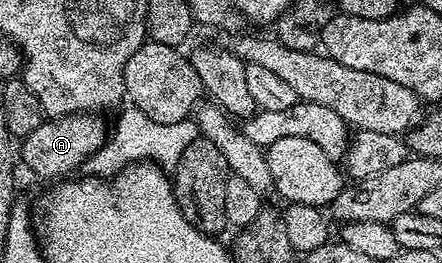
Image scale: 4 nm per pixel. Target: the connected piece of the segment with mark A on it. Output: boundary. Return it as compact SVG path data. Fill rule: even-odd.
M94 112L45 119L19 142L18 157L23 168L25 165L30 172L40 177L56 177L52 179L64 179L75 174L75 169L87 163L110 136L109 122L107 125L100 117L103 116L99 112Z

